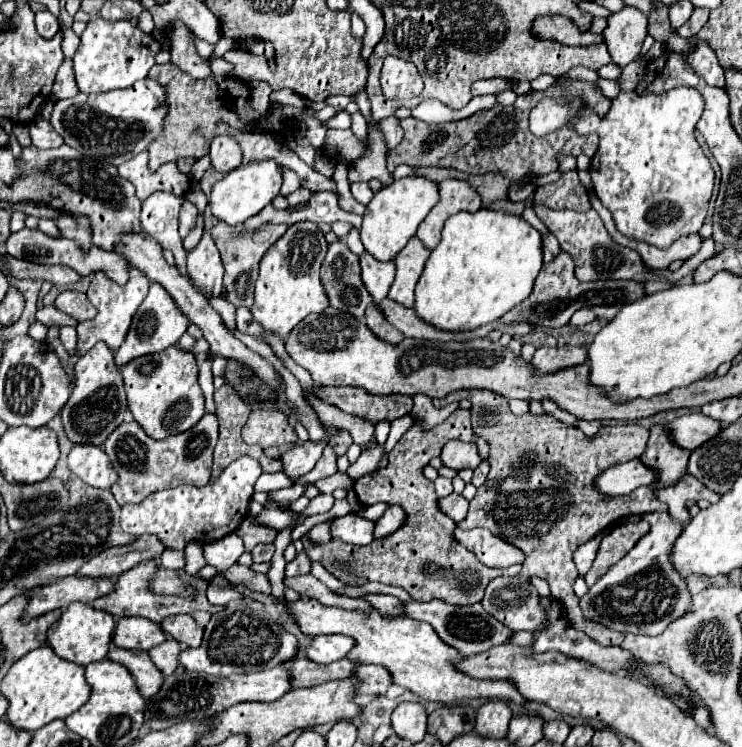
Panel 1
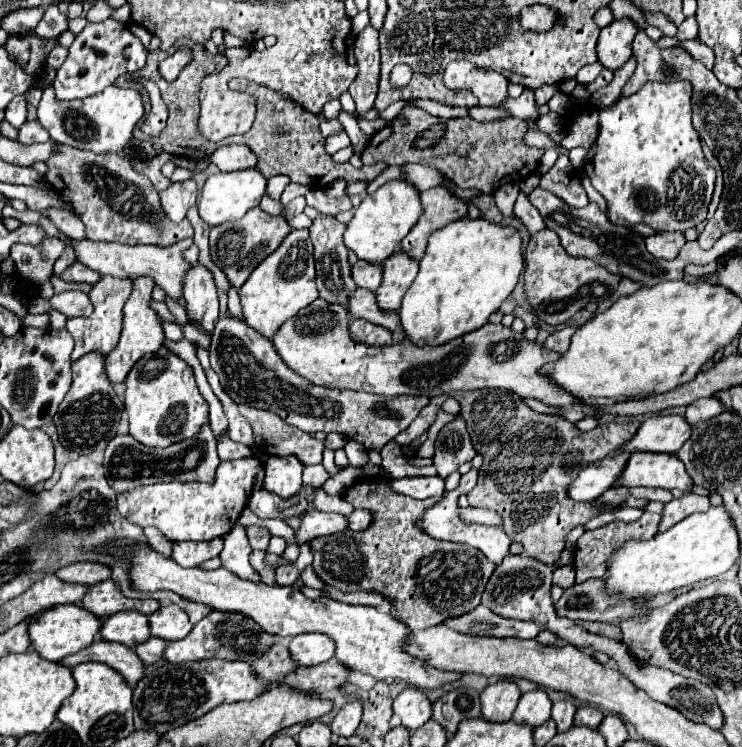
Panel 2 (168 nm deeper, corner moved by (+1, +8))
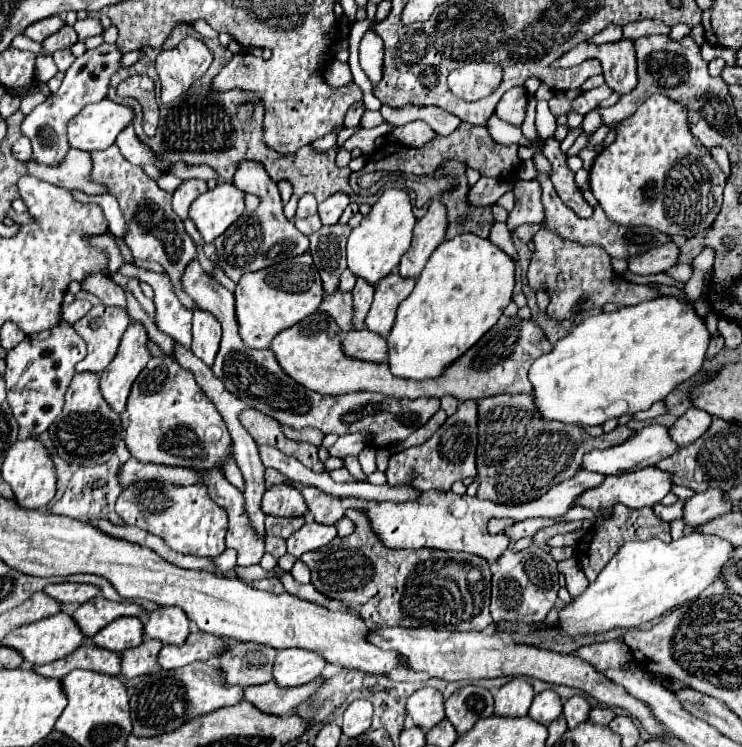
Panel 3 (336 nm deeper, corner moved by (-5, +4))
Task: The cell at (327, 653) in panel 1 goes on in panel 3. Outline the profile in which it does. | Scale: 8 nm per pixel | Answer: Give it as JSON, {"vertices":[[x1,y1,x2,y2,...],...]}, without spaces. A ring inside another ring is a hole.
{"vertices":[[283,649,277,653,273,663,273,679,283,689,299,687,319,677,323,667,325,659,321,655,315,655,313,651]]}

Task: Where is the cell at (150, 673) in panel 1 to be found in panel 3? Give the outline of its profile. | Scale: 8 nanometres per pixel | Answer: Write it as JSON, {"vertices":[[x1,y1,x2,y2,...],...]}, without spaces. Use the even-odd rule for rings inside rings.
{"vertices":[[81,645,77,647,71,655,57,659,47,665,35,665,31,667,35,673,51,677,51,679,61,679,63,675,75,671,75,669,87,669,87,671,99,671,107,675,117,675,119,673,119,655,111,653,107,649,95,647,95,645]]}

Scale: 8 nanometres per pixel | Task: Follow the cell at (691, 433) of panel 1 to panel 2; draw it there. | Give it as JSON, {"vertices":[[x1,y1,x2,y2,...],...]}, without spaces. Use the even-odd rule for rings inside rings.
{"vertices":[[653,415,641,423,637,435,621,451,677,453,691,433,693,425,689,425,681,415]]}

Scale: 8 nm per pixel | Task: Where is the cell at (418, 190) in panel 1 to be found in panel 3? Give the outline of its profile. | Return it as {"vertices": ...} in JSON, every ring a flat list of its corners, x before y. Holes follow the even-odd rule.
{"vertices":[[389,187,383,191,379,201,371,207,369,215,363,217,363,221,351,231,347,241,347,267,349,271,365,279,371,285,377,285,379,279,393,273,403,257,403,253,411,245,411,231,415,225,413,207,407,191]]}

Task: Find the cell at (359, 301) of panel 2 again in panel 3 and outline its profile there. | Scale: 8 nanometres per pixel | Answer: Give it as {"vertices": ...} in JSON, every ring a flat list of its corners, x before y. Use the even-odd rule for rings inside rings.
{"vertices":[[337,289,335,293,327,293,323,297,323,303,319,305,319,311,333,317,343,331,351,331,351,293,349,291]]}

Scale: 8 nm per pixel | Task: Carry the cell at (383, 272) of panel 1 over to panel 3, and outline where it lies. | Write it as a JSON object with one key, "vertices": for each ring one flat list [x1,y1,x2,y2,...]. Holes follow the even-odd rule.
{"vertices":[[357,279,355,287,353,287,353,329,363,329,363,321,365,321,365,315,369,311,369,305,371,305,371,295,375,293,375,287,363,283,361,279]]}

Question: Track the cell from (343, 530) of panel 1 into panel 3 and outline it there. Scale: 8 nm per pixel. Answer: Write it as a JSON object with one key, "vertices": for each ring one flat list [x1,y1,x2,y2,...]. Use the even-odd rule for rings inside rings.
{"vertices":[[307,521,299,531,295,531,287,539,287,553,299,559,307,551,317,551,319,547,325,547,335,535,337,535,337,529,331,525]]}

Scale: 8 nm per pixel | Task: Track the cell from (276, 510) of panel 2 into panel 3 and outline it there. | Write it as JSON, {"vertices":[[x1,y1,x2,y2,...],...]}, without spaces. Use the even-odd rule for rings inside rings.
{"vertices":[[267,517,265,519,265,533,267,535,275,535,275,537,281,537,281,539,287,539,291,537,301,525,305,523,305,517,289,517,289,519,283,519,283,517]]}

